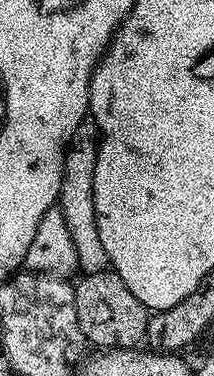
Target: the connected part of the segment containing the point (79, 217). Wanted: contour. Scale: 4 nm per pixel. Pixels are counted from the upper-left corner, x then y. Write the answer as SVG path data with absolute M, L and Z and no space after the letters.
M83 125L78 128L77 136L66 156L66 172L62 178L60 206L78 251L78 262L81 270L87 275L107 270L108 264L104 245L100 245L100 237L96 229L96 213L94 212L94 170L98 156L98 143L95 136L90 136L91 128Z

